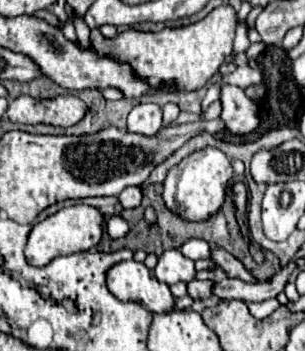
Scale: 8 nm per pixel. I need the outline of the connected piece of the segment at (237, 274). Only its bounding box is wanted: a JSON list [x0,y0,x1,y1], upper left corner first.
[211,246,259,282]

